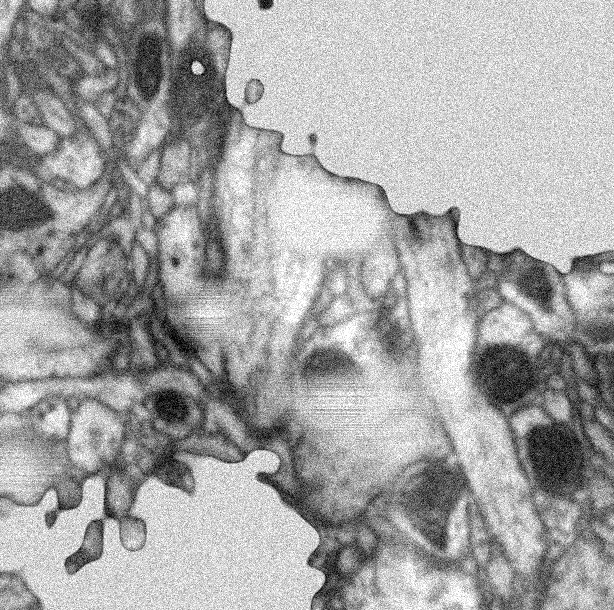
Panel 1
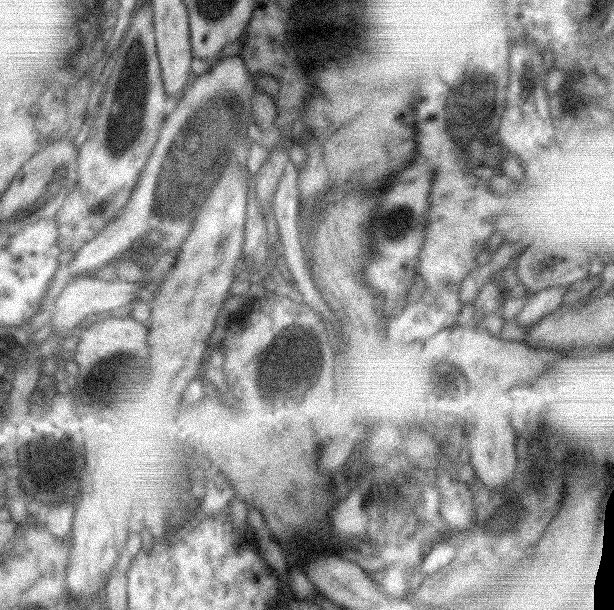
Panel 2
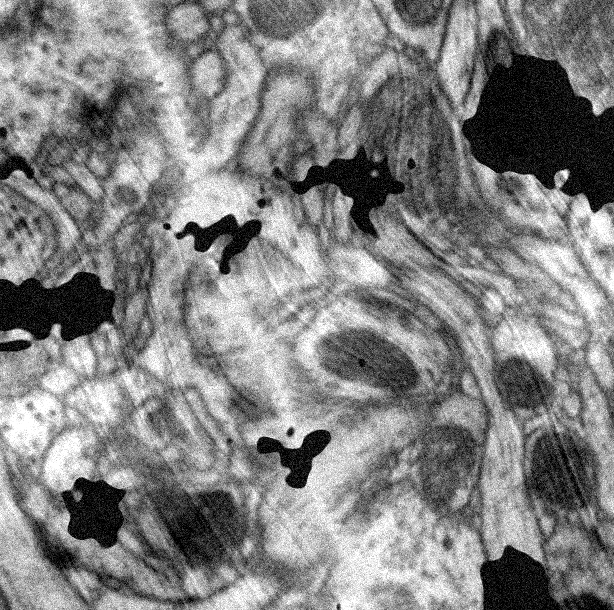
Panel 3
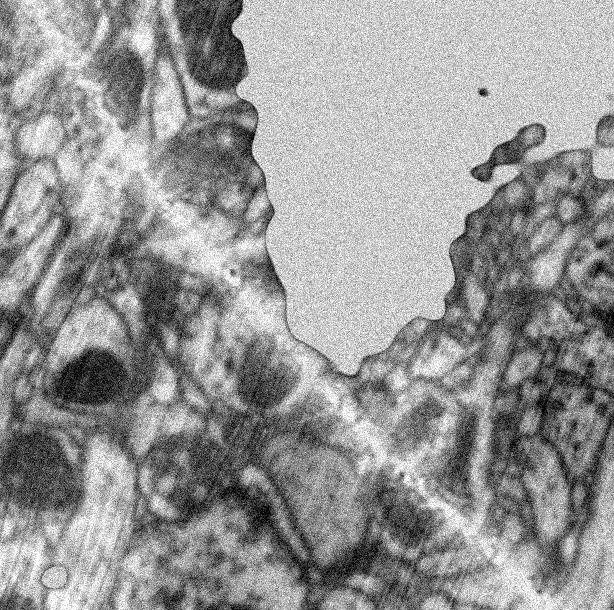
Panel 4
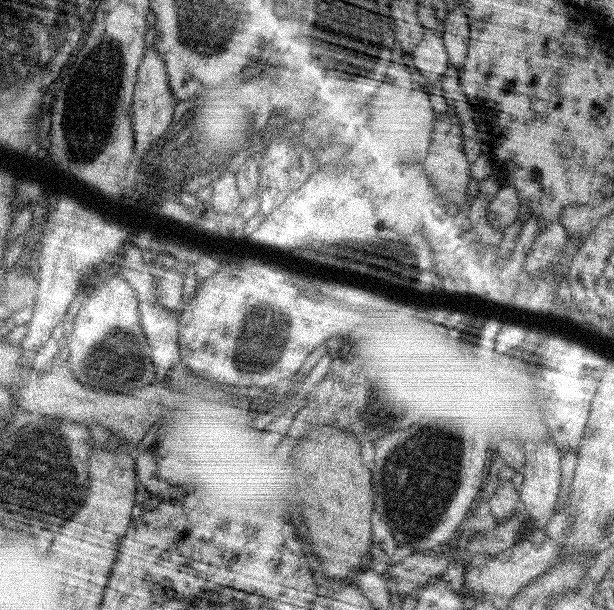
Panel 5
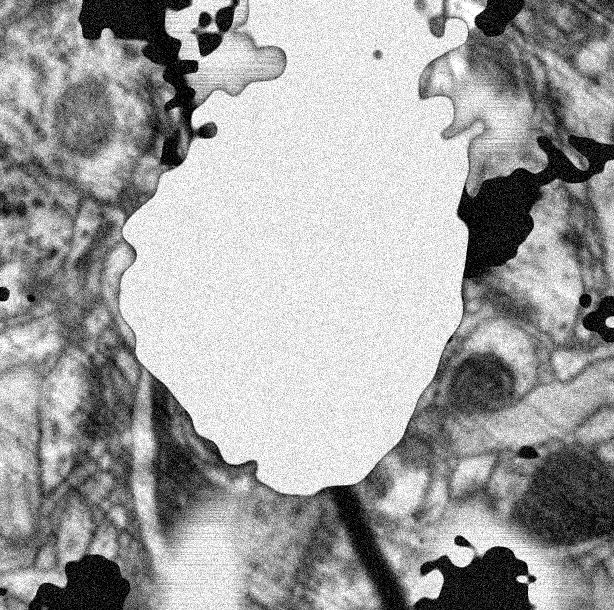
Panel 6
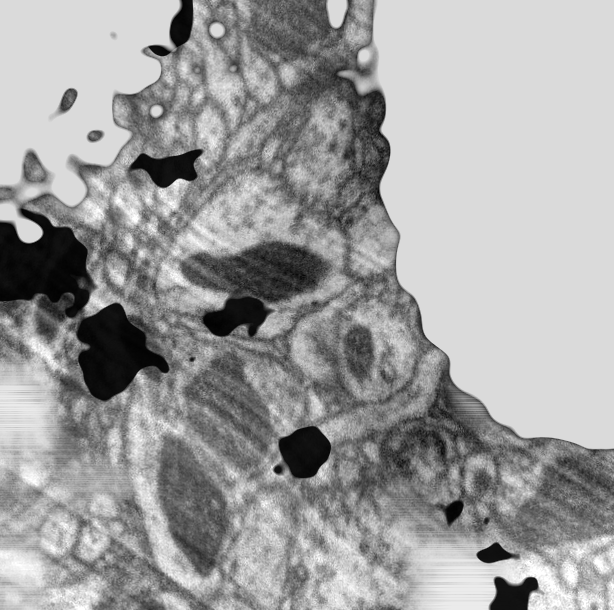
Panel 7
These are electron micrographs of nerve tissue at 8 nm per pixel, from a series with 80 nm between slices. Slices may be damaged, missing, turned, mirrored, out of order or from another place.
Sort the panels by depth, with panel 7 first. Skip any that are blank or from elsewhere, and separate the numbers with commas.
7, 6, 5, 4, 3, 2, 1

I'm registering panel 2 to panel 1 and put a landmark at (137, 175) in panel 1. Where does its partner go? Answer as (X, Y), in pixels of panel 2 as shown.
(538, 165)

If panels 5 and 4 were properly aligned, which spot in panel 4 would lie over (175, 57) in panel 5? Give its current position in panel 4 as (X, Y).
(187, 84)

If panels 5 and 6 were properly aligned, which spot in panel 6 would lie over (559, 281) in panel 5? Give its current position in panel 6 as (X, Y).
(88, 239)

